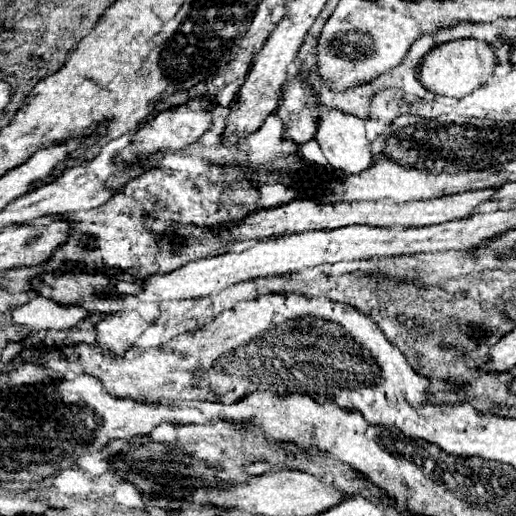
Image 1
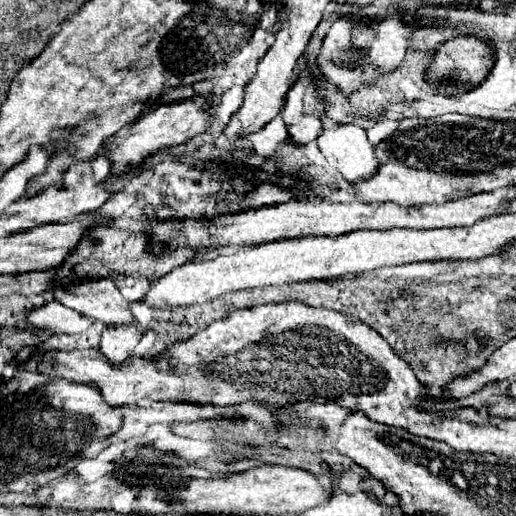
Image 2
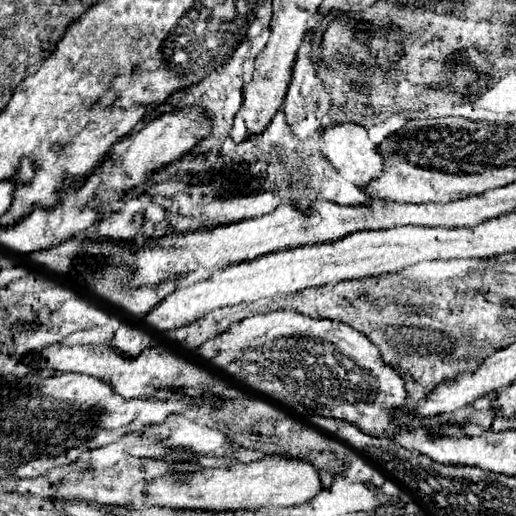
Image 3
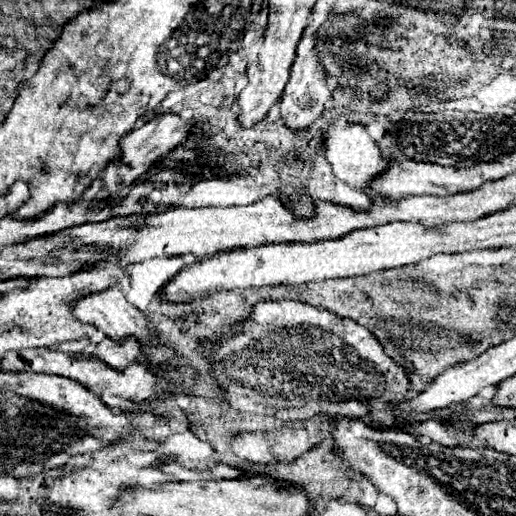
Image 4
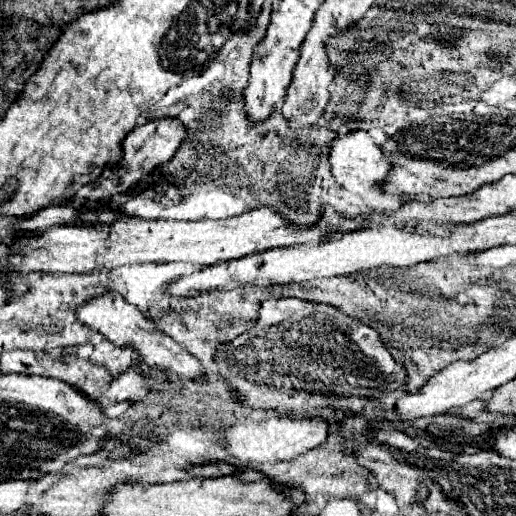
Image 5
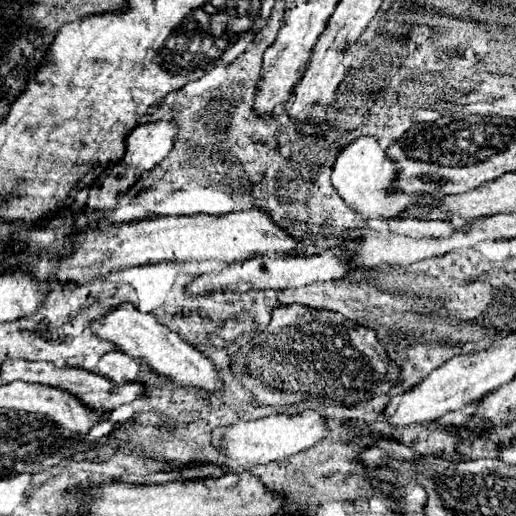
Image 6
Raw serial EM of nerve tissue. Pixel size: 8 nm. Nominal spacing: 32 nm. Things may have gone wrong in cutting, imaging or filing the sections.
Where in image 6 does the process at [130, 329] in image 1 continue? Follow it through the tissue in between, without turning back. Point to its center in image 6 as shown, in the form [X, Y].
[123, 370]

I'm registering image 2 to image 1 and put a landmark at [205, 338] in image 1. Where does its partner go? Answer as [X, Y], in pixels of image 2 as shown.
[196, 345]

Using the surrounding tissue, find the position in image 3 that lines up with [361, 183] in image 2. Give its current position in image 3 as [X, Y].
[360, 182]

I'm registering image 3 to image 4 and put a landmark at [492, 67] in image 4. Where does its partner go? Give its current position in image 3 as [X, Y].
[498, 73]

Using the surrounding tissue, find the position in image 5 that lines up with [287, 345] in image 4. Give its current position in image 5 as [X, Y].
[289, 338]

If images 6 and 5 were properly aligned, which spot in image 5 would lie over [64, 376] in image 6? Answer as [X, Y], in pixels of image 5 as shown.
[61, 368]

